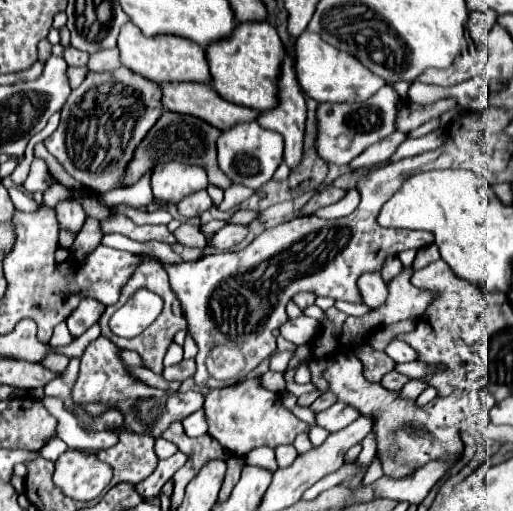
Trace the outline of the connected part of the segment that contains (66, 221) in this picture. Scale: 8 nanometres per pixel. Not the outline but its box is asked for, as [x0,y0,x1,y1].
[56,199,86,233]

